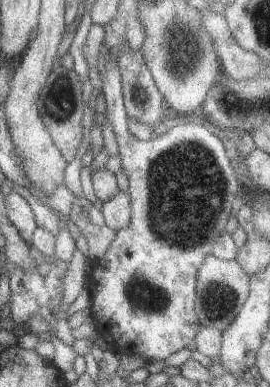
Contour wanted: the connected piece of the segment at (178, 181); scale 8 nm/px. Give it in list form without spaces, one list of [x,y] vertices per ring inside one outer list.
[[[103,45],[99,48],[96,68],[101,80],[105,117],[114,133],[121,171],[128,181],[126,193],[130,201],[130,220],[123,229],[115,232],[111,244],[97,259],[97,267],[91,268],[91,275],[103,273],[91,289],[91,313],[107,319],[107,327],[111,327],[109,331],[117,337],[129,339],[129,345],[133,345],[145,361],[165,360],[165,357],[187,348],[201,329],[194,311],[197,269],[211,254],[217,236],[224,232],[224,225],[233,212],[231,201],[235,194],[243,190],[243,186],[227,145],[204,122],[175,120],[165,124],[148,140],[135,139],[129,133],[128,117],[123,111],[118,65]]]

